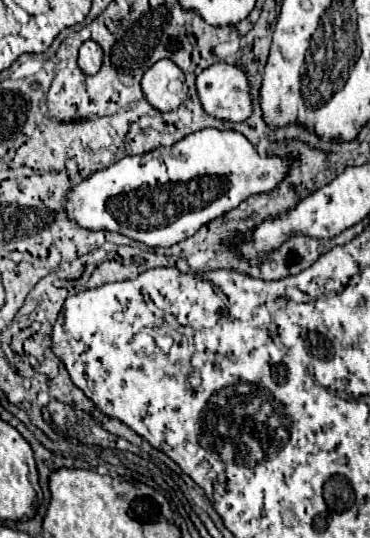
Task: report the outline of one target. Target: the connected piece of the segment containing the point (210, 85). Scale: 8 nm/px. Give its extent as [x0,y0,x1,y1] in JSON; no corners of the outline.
[196,63,252,121]

